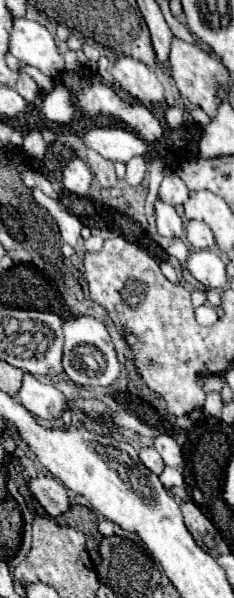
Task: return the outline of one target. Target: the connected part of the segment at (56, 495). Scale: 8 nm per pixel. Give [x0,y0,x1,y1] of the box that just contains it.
[28,476,68,516]

